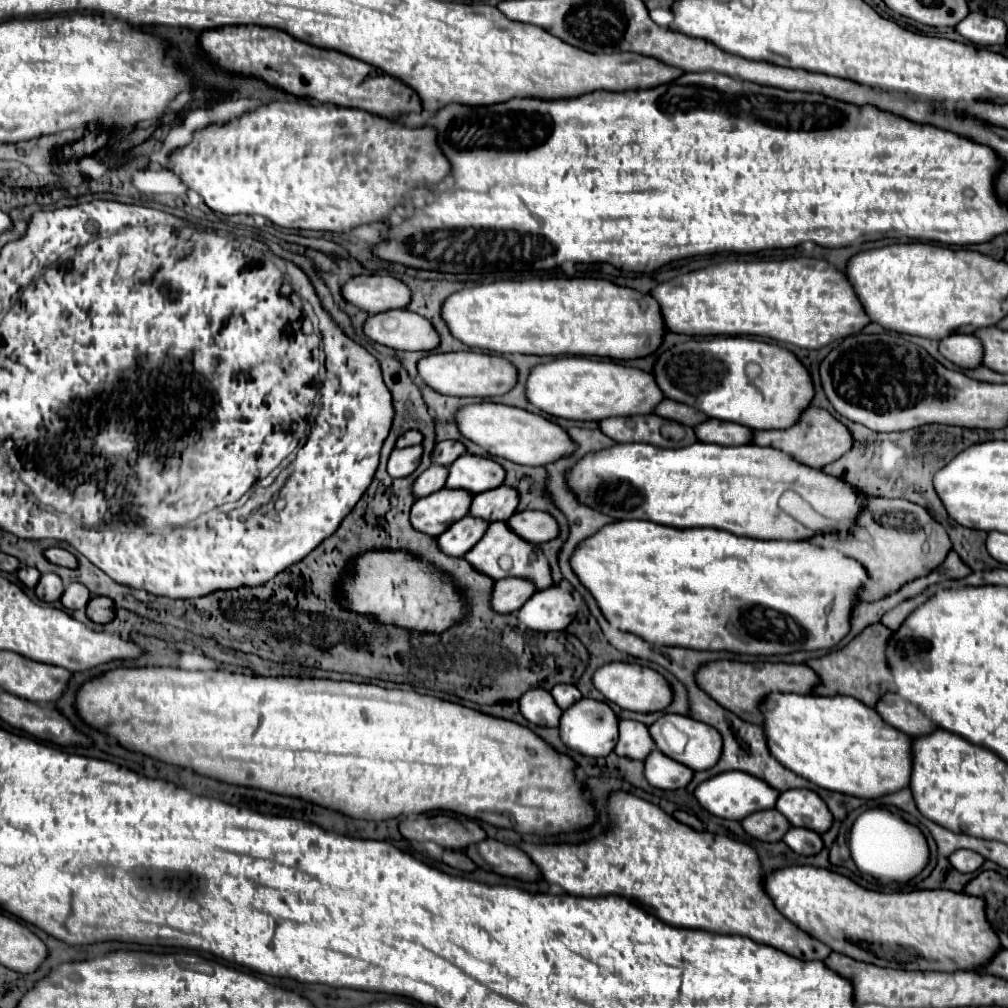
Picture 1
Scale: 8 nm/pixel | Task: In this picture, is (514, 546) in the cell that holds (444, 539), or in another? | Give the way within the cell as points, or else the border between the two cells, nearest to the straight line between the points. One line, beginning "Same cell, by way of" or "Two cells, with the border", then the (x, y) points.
Two cells, with the border (463, 557), (482, 539), (490, 523)

